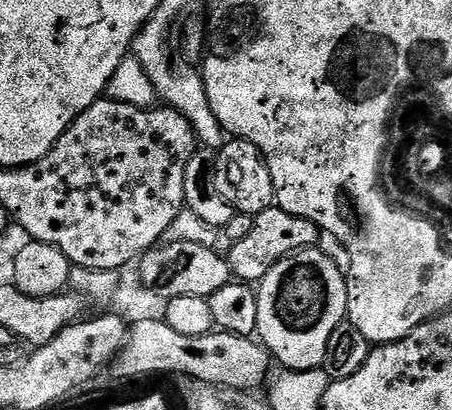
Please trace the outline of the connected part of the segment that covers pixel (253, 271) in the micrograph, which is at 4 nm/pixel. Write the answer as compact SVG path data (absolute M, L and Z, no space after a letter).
M277 204L268 207L264 212L254 215L254 227L244 240L233 243L229 247L228 261L231 275L239 282L257 284L287 254L294 254L297 250L308 250L319 245L320 231L312 220L304 220L300 216L292 216L284 212Z

